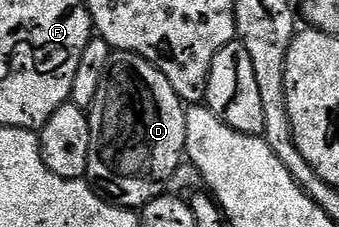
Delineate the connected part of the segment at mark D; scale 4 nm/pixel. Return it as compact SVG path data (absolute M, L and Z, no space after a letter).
M114 51L100 77L100 89L88 109L90 144L88 165L84 176L90 188L118 207L141 209L163 194L166 182L184 163L186 150L186 107L180 96L168 85L168 77L160 73L148 60L130 51Z

